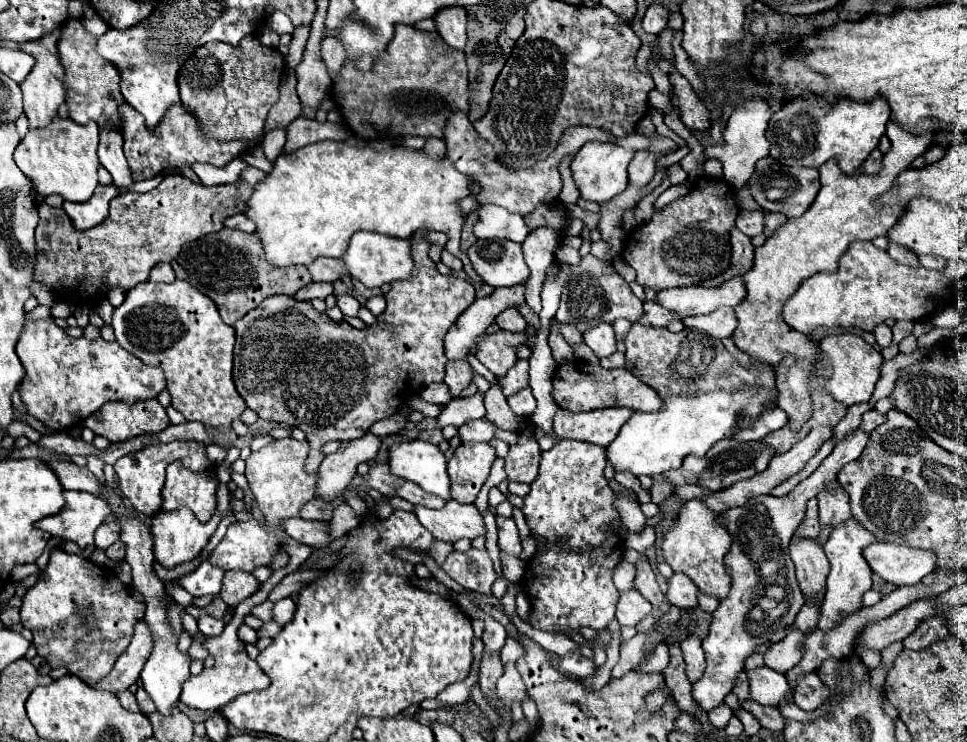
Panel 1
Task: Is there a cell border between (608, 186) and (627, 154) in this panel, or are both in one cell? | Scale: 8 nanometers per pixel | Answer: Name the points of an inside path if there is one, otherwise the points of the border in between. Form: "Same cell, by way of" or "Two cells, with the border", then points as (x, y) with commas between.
Same cell, by way of (604, 176)

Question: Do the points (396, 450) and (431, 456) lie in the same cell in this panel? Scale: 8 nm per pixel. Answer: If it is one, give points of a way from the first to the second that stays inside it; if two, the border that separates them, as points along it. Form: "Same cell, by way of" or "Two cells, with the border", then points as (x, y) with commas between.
Same cell, by way of (425, 463)

